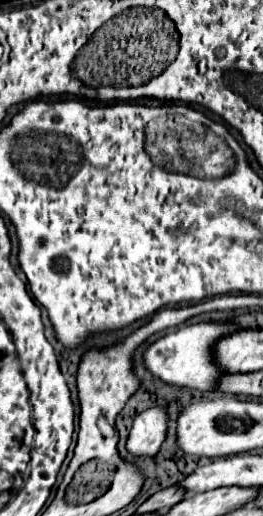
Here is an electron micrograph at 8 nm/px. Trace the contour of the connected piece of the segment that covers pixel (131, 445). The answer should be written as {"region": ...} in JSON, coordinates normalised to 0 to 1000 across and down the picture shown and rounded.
{"region":[[[582,787],[506,814],[475,868],[490,880],[521,888],[574,888],[605,876],[605,864],[627,853],[627,837],[635,837],[635,802],[620,791]]]}

